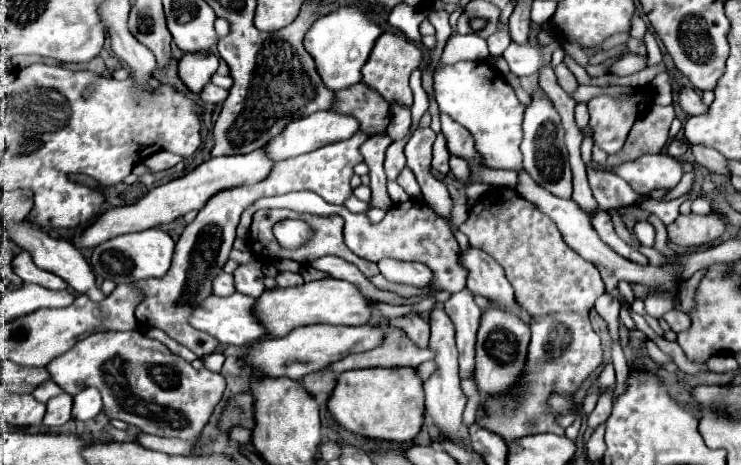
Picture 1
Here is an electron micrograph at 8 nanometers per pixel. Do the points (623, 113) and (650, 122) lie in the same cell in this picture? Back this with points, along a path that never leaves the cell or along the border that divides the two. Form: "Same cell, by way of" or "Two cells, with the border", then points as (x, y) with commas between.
Two cells, with the border (593, 143), (596, 143), (606, 154), (617, 154), (625, 146), (633, 125), (642, 114), (648, 111), (648, 108), (653, 103)

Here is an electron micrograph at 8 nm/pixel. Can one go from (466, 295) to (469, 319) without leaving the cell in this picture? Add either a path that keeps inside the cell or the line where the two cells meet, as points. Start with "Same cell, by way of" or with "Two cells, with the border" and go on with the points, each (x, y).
Same cell, by way of (465, 316)

